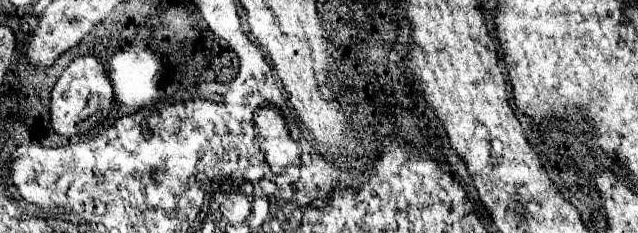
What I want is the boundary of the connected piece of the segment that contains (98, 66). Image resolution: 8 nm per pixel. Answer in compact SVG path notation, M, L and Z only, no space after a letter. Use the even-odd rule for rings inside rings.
M79 56L63 70L61 78L53 86L51 106L49 106L51 128L63 138L73 138L77 134L77 126L87 118L91 118L95 112L101 110L101 114L107 116L111 110L111 100L113 100L113 88L103 64L97 62L97 58L93 56Z

